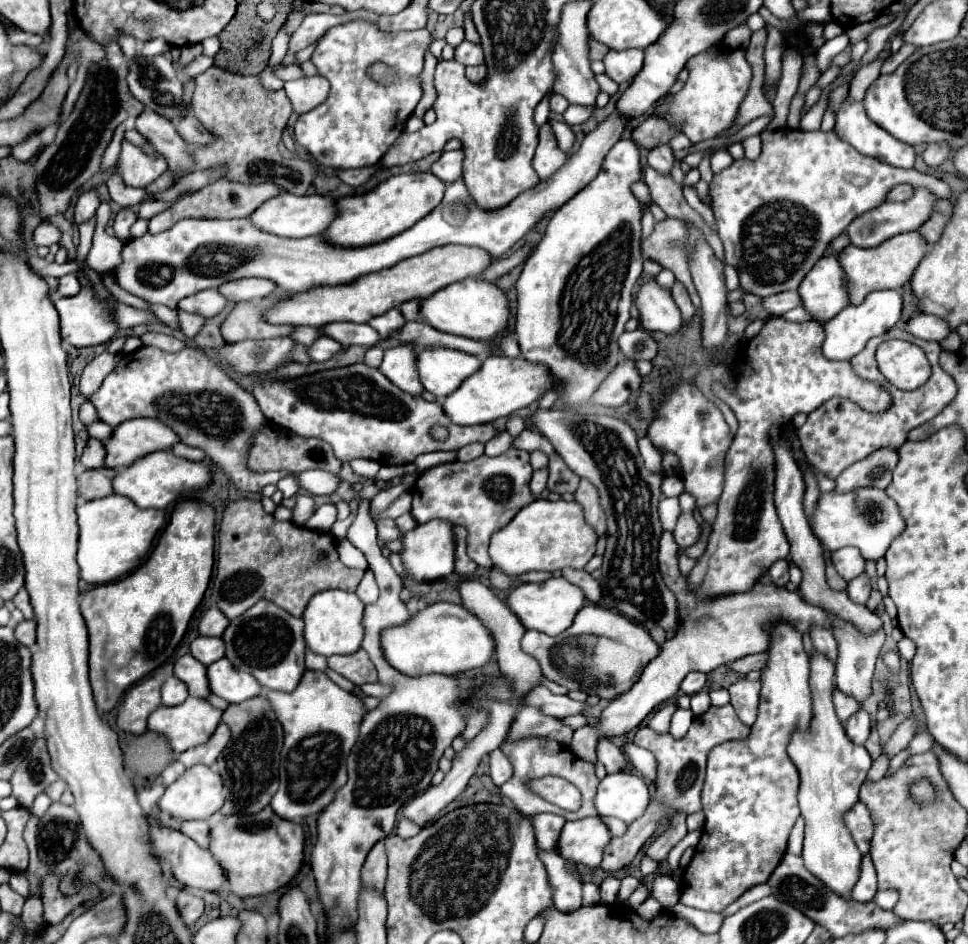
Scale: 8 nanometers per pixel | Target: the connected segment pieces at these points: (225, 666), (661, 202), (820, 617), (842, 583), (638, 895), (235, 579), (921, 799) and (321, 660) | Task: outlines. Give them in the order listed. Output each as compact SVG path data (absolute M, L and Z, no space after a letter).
M225 657L209 665L207 677L211 691L229 703L241 703L263 693L263 687L253 679L253 675L237 671L237 667L233 667Z
M651 165L643 167L643 181L647 183L649 191L651 191L651 199L669 215L669 217L677 217L677 219L687 219L691 223L695 223L695 227L699 227L707 239L707 243L711 245L715 257L725 263L723 257L723 245L721 239L715 231L711 231L711 227L701 219L701 215L691 209L683 197L681 187L671 179L671 175L663 175L659 171L655 171Z
M665 531L661 537L661 545L659 545L659 571L665 579L665 585L677 597L677 605L681 607L681 619L683 619L681 631L675 631L675 637L663 643L661 653L643 669L641 679L633 685L631 691L613 699L605 707L605 711L601 713L601 725L597 725L597 727L583 725L583 727L575 729L571 747L573 747L573 753L577 757L581 757L583 761L589 761L589 763L597 761L595 747L597 747L597 741L601 737L629 733L631 729L639 727L639 723L659 703L675 697L681 681L685 679L685 675L689 671L709 673L709 671L717 669L719 665L727 665L727 663L733 663L735 659L741 659L745 655L765 651L769 647L767 625L771 621L787 619L801 633L809 631L811 625L815 625L815 623L823 625L827 629L831 627L831 621L821 607L803 601L797 591L791 593L785 587L777 587L773 583L771 585L755 585L753 589L739 593L739 595L725 595L725 597L717 597L717 599L705 601L705 603L697 601L693 595L689 595L685 577L679 575L677 549L679 547L677 547L673 535L669 531Z
M823 547L823 557L825 557L825 575L827 575L827 583L829 583L829 587L831 589L845 589L847 587L847 581L845 579L841 579L841 575L835 571L835 567L833 567L833 563L831 563L831 559L829 559L829 549L825 549Z
M641 881L641 883L639 883L639 889L637 889L637 891L633 891L633 895L629 897L626 904L631 907L631 909L637 909L637 907L647 899L647 897L649 897L647 887L645 887L645 883Z
M255 499L227 501L219 525L219 561L217 561L217 575L213 579L215 603L229 619L237 619L261 599L273 601L277 607L285 609L293 617L301 617L309 599L319 591L341 589L353 593L363 577L363 571L345 567L339 561L337 545L339 539L331 531L313 531L299 527L291 521L277 521L273 515L263 511L261 501Z
M921 779L921 781L911 785L911 797L917 803L931 803L935 799L935 789L933 789L933 785L929 781Z
M307 651L307 669L313 669L313 671L325 671L327 669L327 659L325 657L319 657L311 651Z

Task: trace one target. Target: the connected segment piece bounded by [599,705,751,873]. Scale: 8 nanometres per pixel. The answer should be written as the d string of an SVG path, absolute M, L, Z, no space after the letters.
M731 705L711 707L707 713L699 715L683 739L675 739L671 733L655 733L649 727L639 727L633 743L651 751L657 759L657 783L653 785L655 793L651 797L649 807L645 809L645 815L641 815L641 819L635 819L627 827L625 835L613 837L609 841L599 867L603 871L611 873L611 871L617 871L617 869L629 865L633 861L633 857L637 855L637 851L645 845L645 841L657 831L661 821L665 821L665 819L669 821L677 813L685 813L685 815L699 813L701 811L701 789L703 789L703 779L705 779L705 763L707 763L709 751L715 745L725 743L725 741L747 739L749 731L751 729L737 719L737 713Z

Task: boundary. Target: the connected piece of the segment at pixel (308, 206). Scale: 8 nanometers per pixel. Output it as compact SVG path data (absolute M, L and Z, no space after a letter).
M281 193L273 199L269 199L269 203L263 203L261 207L257 207L257 211L251 215L251 221L267 233L279 235L279 237L307 237L307 235L321 235L329 223L339 215L337 209L337 199L331 195L291 195L291 193Z

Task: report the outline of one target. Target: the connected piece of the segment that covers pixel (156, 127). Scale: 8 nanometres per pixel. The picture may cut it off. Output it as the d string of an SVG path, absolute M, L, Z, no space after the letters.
M143 109L143 113L135 121L135 127L145 139L155 145L159 153L167 157L169 169L181 169L181 173L187 173L189 167L193 167L189 145L181 139L169 119L149 109Z

